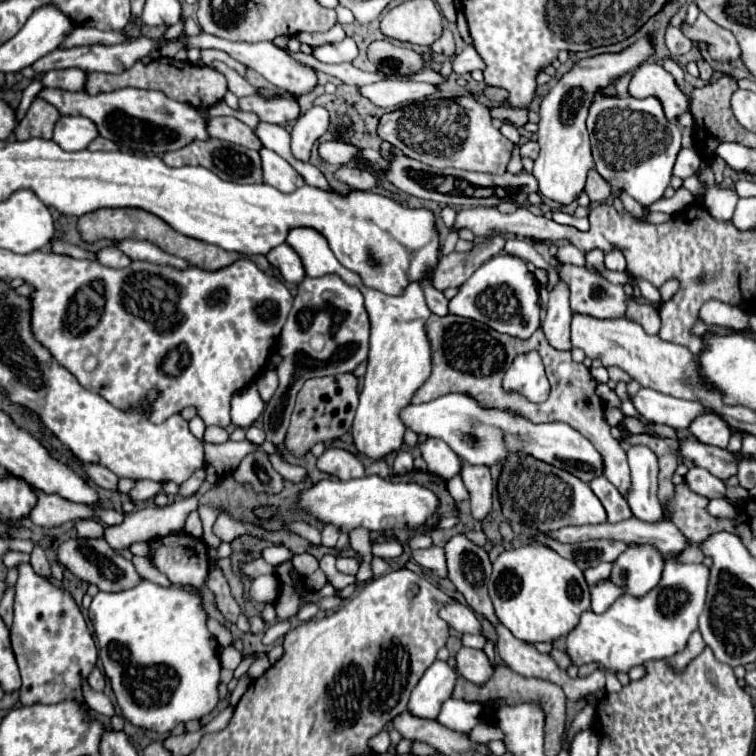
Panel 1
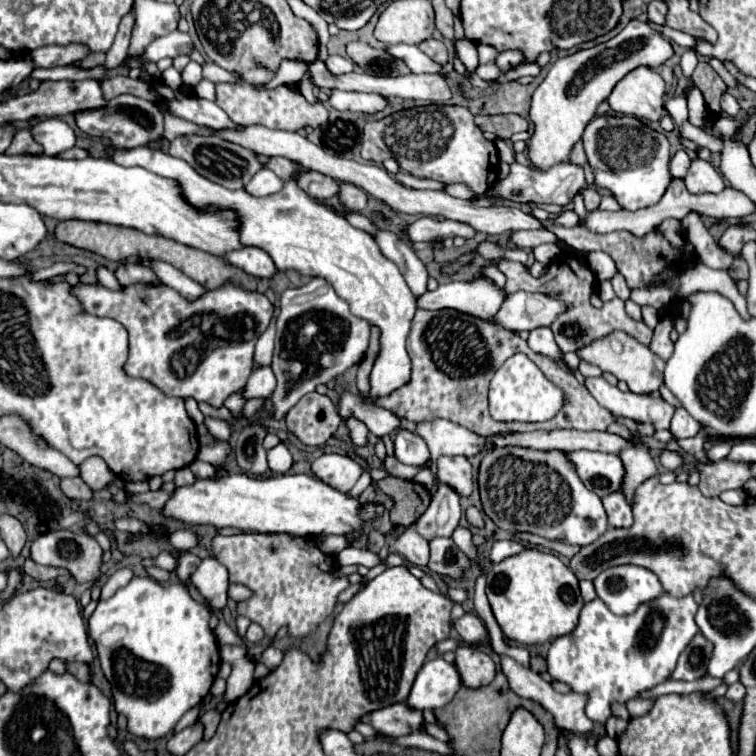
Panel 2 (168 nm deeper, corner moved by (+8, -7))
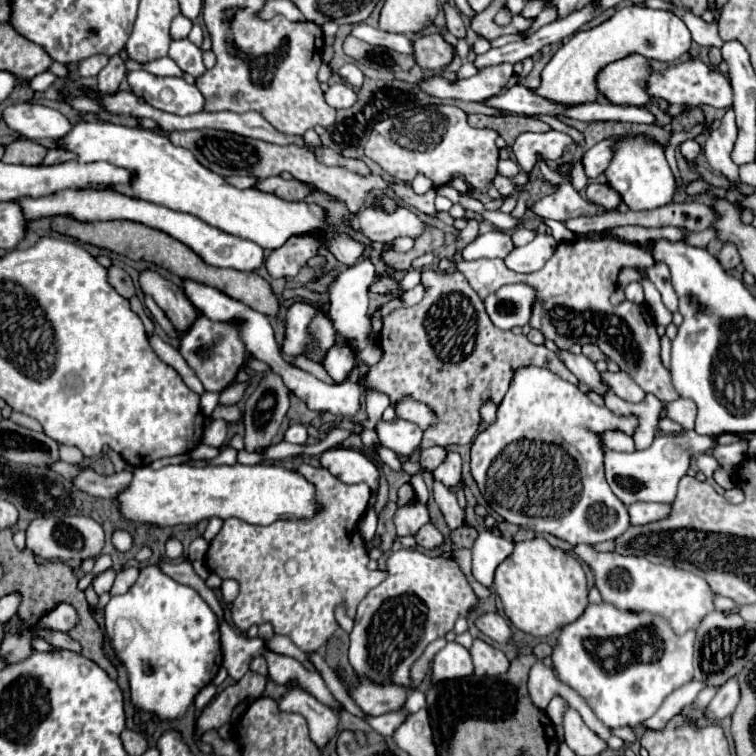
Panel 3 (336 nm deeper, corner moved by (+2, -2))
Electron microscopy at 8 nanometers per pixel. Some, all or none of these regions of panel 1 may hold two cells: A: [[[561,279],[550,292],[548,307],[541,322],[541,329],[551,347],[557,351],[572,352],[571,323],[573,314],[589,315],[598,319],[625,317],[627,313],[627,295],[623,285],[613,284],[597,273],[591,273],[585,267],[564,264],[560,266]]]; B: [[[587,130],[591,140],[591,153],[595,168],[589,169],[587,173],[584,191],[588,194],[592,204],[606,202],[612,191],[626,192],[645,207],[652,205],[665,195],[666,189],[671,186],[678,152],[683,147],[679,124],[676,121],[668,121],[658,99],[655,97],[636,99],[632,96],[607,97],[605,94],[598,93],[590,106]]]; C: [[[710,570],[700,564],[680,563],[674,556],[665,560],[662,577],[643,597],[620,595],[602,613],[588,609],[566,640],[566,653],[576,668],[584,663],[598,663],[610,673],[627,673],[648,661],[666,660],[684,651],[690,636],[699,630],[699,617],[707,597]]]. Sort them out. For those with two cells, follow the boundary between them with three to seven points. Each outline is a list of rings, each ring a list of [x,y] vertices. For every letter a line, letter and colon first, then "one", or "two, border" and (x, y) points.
A: two, border (561, 279), (568, 285), (568, 306), (573, 313)
B: two, border (595, 168), (604, 179), (612, 190)
C: one

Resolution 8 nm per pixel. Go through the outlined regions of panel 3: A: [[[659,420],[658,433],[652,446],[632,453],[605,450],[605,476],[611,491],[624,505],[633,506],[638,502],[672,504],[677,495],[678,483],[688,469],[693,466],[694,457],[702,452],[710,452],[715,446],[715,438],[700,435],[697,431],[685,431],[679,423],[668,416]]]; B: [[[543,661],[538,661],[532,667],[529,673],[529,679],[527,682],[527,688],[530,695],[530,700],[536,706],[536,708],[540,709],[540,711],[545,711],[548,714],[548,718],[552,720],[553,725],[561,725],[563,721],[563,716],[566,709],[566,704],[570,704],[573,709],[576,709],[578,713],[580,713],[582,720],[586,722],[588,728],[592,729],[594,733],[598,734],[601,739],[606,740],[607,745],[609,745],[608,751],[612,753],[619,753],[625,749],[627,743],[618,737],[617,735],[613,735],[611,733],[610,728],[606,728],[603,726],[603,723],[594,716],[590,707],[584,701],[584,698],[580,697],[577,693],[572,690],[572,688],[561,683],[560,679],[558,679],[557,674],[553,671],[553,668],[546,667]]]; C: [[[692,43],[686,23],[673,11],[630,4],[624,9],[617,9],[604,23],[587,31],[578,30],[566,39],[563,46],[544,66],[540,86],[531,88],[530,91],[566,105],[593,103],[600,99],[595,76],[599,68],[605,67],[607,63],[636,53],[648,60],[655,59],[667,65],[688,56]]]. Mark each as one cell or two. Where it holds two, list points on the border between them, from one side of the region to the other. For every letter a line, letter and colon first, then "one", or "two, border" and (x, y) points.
A: two, border (684, 429), (679, 433), (658, 433)
B: two, border (567, 703), (559, 695), (556, 695), (546, 705), (545, 710)
C: one

